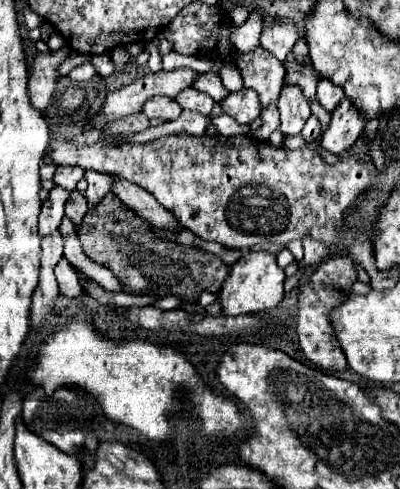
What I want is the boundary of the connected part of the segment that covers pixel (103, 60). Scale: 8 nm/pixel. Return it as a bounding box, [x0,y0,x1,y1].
[91,54,116,78]

